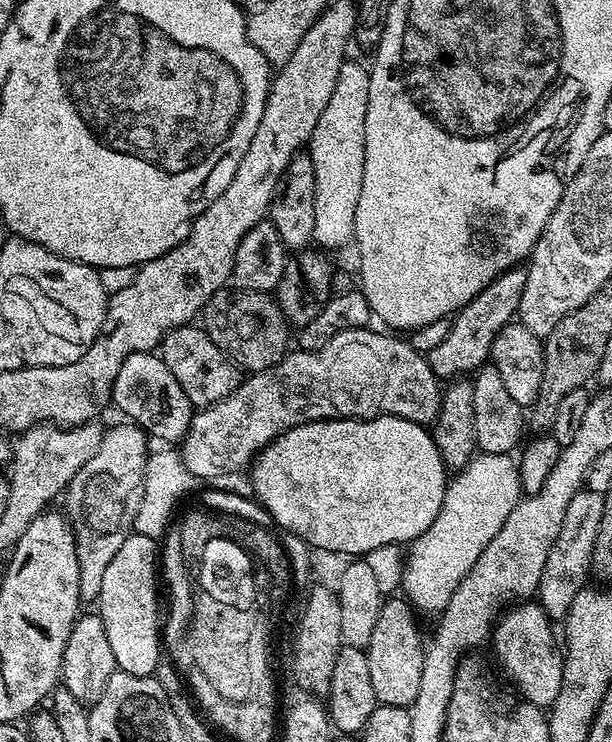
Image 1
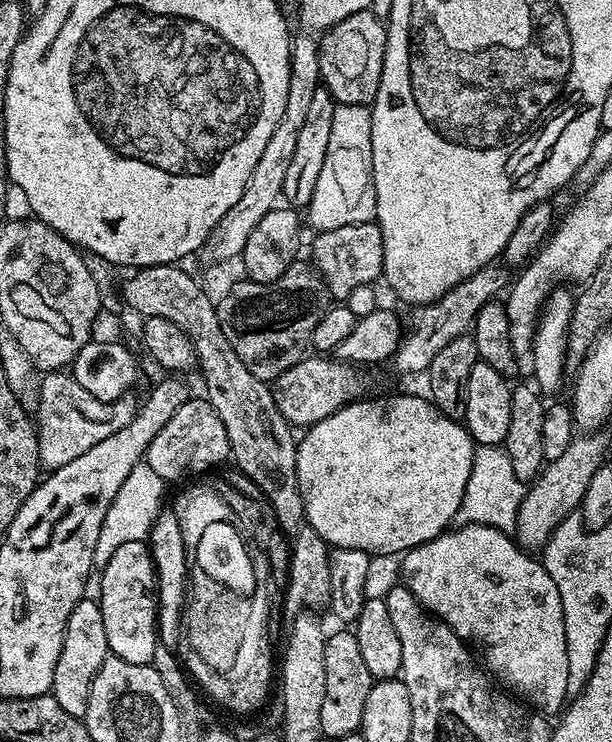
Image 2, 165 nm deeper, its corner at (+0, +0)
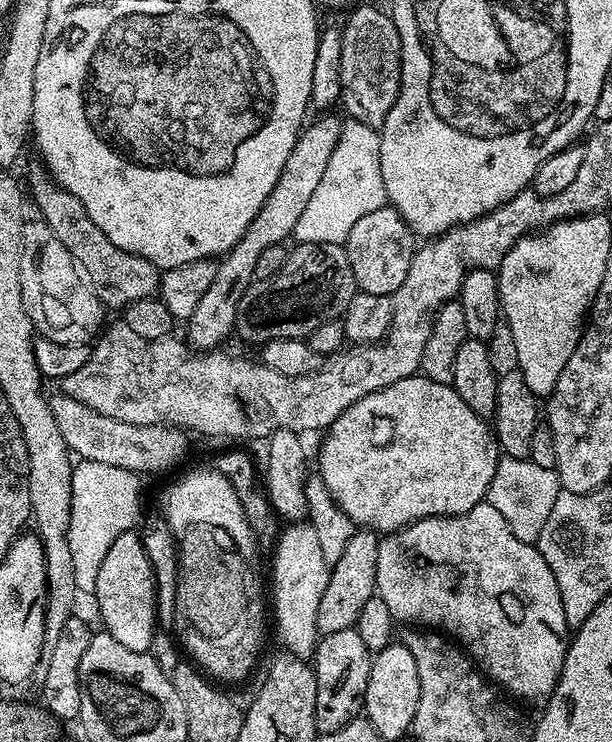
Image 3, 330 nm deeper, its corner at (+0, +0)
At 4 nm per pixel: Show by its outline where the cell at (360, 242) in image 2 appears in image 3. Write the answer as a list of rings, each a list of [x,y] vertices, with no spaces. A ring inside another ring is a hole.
[[[385,206],[364,215],[354,230],[350,230],[342,247],[348,256],[350,270],[354,270],[357,289],[366,294],[391,296],[398,286],[402,286],[410,271],[412,255],[416,253],[418,244],[402,214],[398,214],[396,208]]]

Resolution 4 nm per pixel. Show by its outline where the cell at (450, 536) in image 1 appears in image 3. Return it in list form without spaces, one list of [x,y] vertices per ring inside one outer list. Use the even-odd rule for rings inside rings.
[[[501,455],[498,470],[494,470],[494,478],[490,478],[490,486],[486,502],[506,518],[506,526],[514,530],[518,538],[527,544],[535,544],[542,534],[542,526],[550,518],[550,510],[561,491],[560,475],[555,468],[538,466],[538,462],[522,458],[510,458]]]

